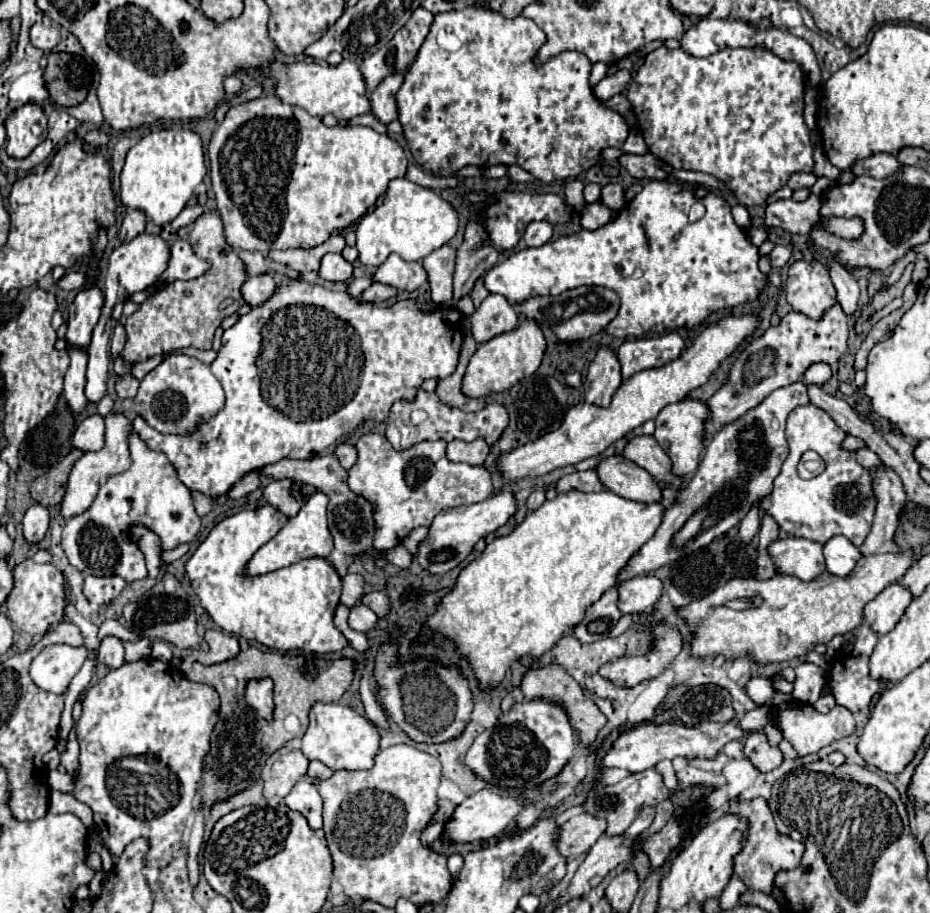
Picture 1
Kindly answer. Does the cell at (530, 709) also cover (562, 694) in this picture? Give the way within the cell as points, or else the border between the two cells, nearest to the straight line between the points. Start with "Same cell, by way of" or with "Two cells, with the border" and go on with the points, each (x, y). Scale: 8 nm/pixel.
Two cells, with the border (525, 700), (545, 699), (561, 706), (569, 717), (570, 725), (573, 727), (580, 748)

